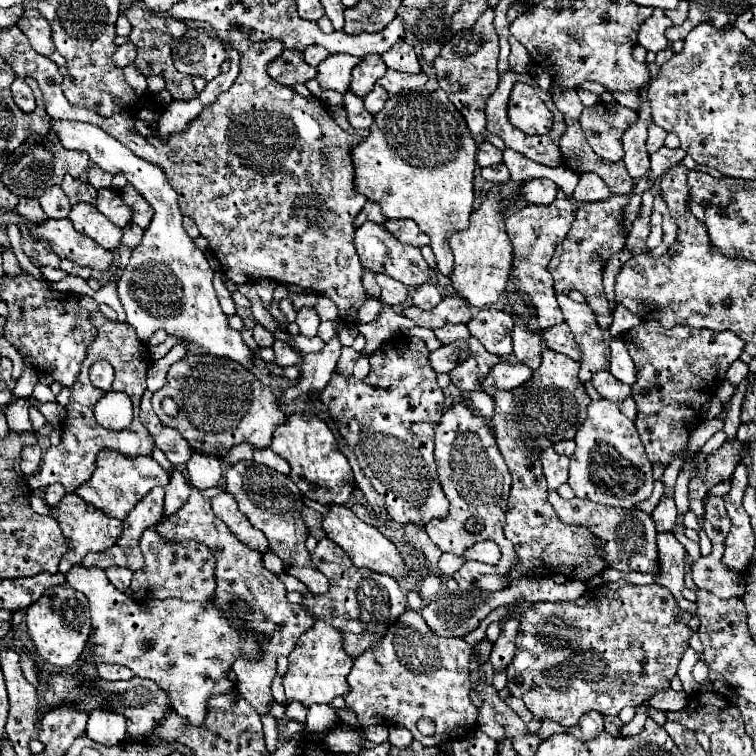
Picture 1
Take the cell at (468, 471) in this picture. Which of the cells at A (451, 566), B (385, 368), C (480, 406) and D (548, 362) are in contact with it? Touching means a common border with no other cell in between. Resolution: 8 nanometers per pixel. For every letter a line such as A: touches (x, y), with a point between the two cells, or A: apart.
A: touches (452, 554)
B: touches (437, 474)
C: touches (475, 413)
D: touches (507, 499)

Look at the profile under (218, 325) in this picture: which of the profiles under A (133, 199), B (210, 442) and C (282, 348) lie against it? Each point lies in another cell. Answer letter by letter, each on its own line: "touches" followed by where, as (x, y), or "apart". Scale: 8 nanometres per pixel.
A: touches (146, 200)
B: touches (230, 359)
C: apart

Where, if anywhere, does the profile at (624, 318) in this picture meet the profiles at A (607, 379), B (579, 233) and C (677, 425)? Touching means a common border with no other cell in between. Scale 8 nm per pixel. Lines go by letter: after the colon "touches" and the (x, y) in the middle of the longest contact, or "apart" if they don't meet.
A: apart
B: touches (612, 319)
C: touches (629, 329)

